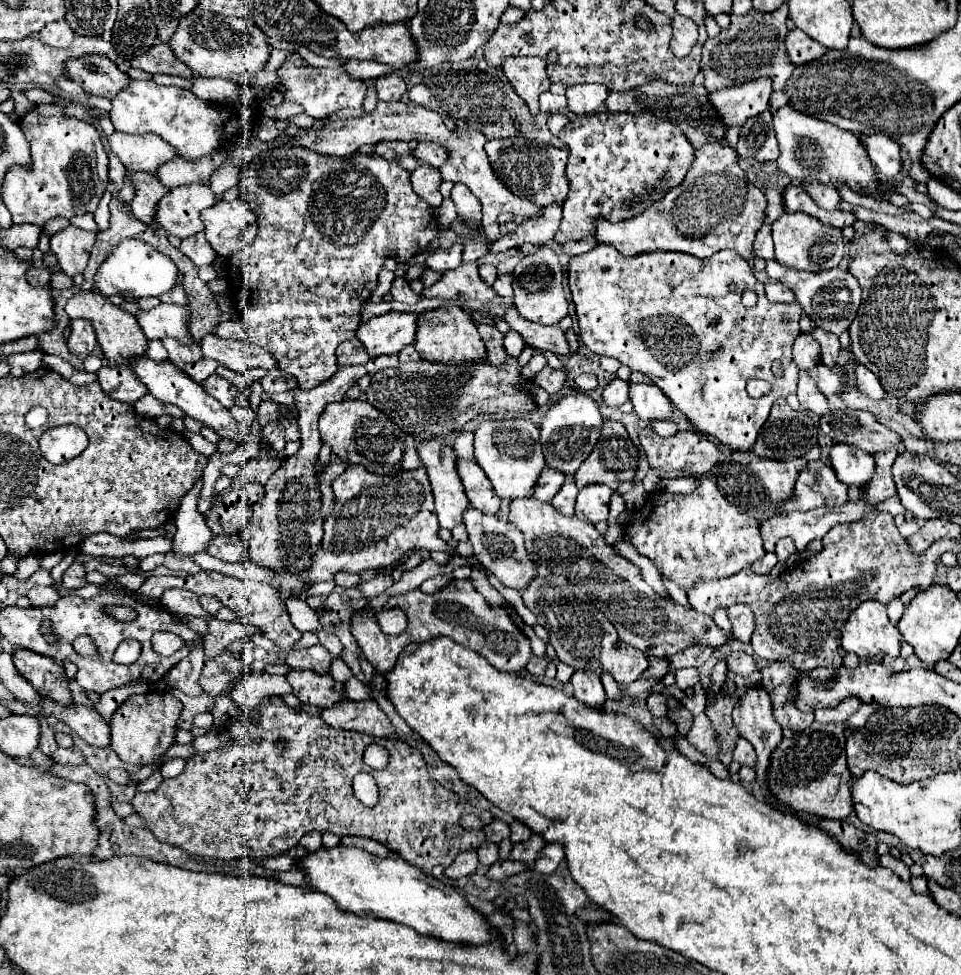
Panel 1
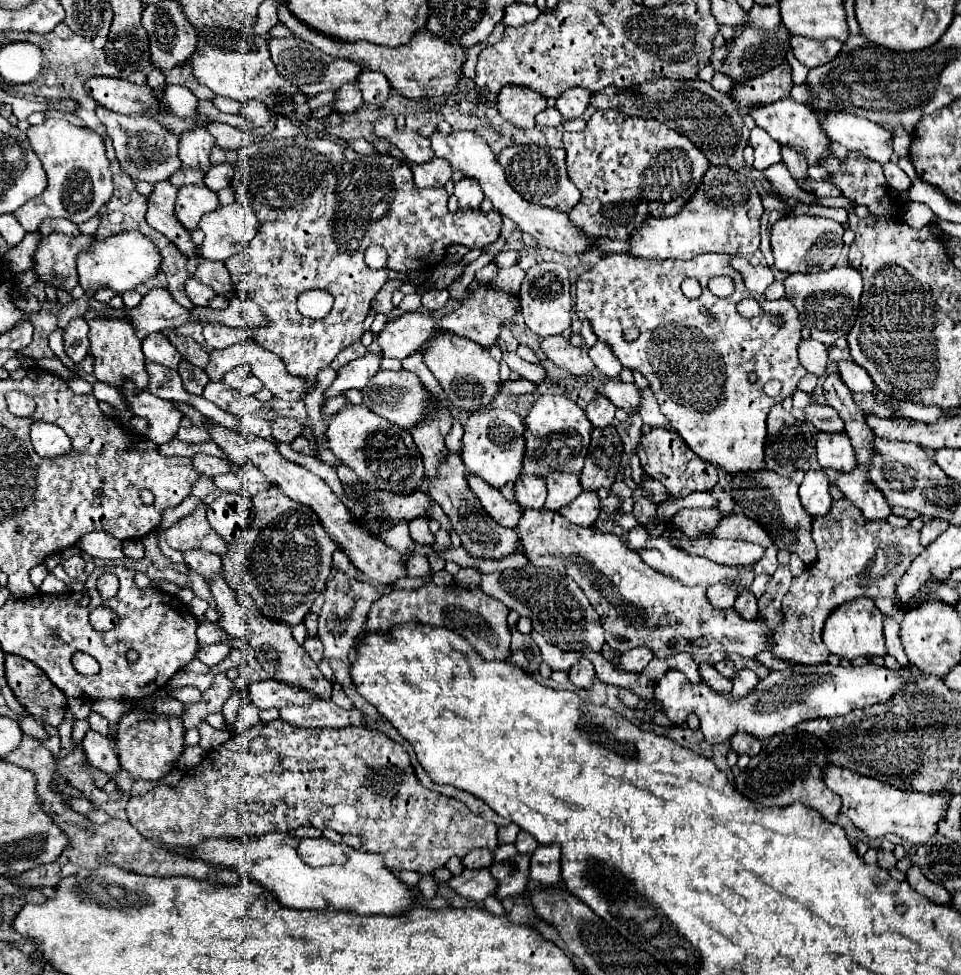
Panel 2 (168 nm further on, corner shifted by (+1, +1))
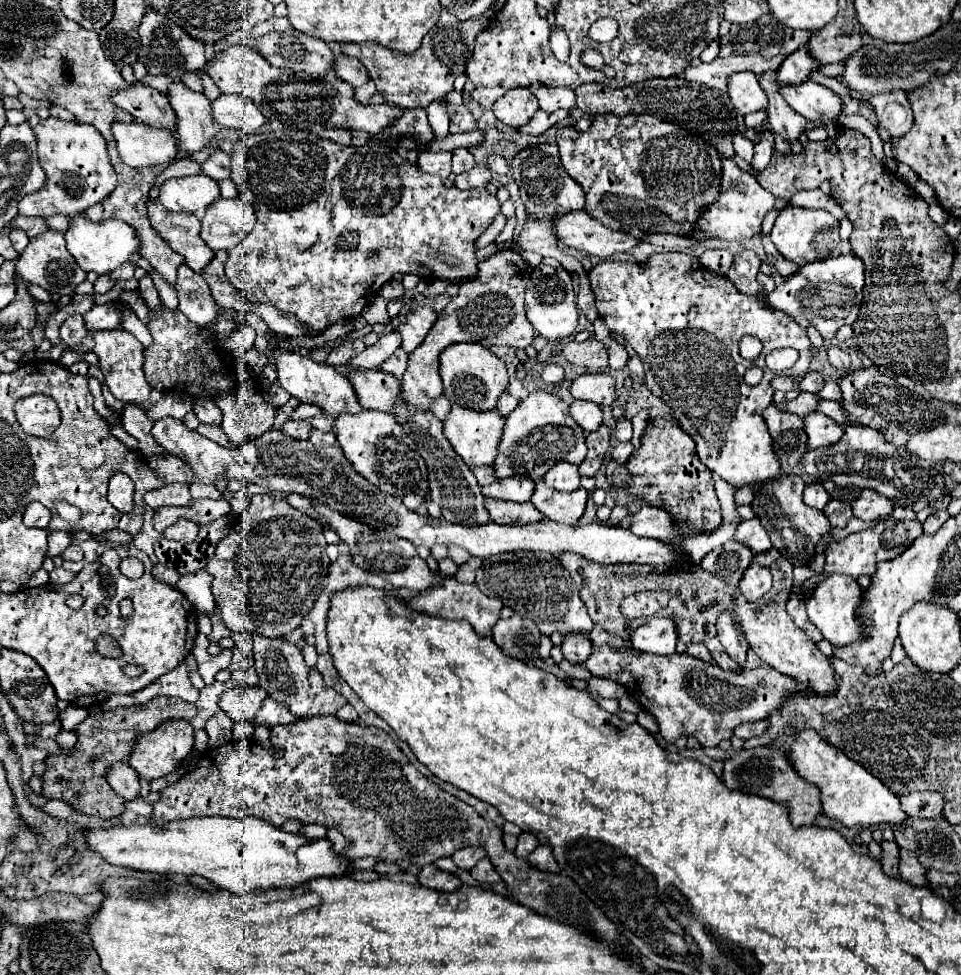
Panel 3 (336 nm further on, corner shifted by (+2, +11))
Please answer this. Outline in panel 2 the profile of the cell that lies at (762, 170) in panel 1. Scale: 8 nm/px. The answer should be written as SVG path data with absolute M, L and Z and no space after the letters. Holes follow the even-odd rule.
M656 78L650 82L644 82L640 86L634 86L630 90L618 90L616 86L608 86L606 90L600 90L596 94L592 94L590 98L590 106L594 106L596 110L618 110L624 112L628 116L642 116L642 118L658 118L658 122L666 122L666 126L670 126L672 130L678 130L678 134L686 134L686 138L690 138L710 160L710 164L722 164L722 166L730 166L738 172L742 172L746 178L750 178L760 194L764 196L764 206L766 206L766 214L760 220L760 251L765 258L768 266L774 265L774 257L770 245L770 228L772 224L784 216L790 208L780 202L778 198L770 196L768 192L772 192L772 186L764 180L764 176L750 168L744 158L742 158L742 150L748 144L748 134L750 130L744 124L744 110L738 108L738 104L730 98L728 92L718 92L714 90L708 82L702 80L668 80L668 78Z

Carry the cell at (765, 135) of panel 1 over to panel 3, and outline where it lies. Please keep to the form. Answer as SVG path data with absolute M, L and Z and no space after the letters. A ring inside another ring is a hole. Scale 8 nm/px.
M761 128L759 132L761 134L759 134L759 142L755 144L755 156L753 156L753 164L751 164L757 172L761 172L769 164L773 152L775 152L775 134L773 134L773 130Z

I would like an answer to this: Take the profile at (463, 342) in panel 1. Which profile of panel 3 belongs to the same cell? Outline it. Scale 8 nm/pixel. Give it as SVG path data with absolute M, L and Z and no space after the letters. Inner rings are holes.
M459 342L445 348L439 356L439 374L445 388L445 398L451 400L451 404L473 408L473 410L493 410L499 396L509 386L509 376L505 364L487 348L475 342Z

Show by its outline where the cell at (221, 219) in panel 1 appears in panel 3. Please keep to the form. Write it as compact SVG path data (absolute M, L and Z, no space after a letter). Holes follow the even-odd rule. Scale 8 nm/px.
M237 198L215 200L203 220L201 220L201 238L211 250L229 250L241 242L255 224L255 208Z

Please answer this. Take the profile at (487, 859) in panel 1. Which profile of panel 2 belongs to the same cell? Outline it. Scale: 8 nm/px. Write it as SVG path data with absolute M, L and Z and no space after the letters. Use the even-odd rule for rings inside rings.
M484 848L472 850L468 856L462 858L464 868L470 868L470 870L476 870L476 868L488 868L492 862L494 862L492 852L490 852L490 850L484 850Z

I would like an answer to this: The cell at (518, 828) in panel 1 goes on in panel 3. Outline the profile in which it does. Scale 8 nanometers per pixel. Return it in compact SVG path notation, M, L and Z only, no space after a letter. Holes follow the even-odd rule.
M521 832L521 834L519 834L519 844L517 844L517 848L515 848L515 854L517 854L519 858L527 858L529 852L533 852L533 848L537 848L537 844L539 844L537 836L533 836L531 832Z

